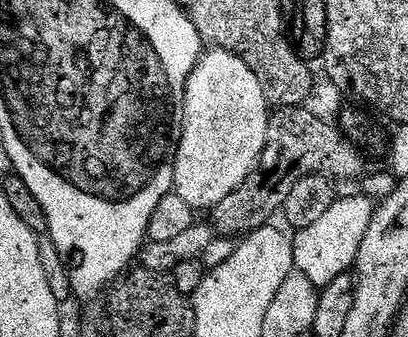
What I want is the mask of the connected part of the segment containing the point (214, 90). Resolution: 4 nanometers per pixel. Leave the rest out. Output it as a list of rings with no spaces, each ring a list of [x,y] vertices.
[[[214,48],[204,49],[199,56],[199,63],[193,68],[193,72],[187,81],[185,88],[185,100],[183,101],[183,135],[179,141],[179,151],[177,152],[177,160],[175,161],[175,184],[173,193],[181,196],[185,203],[189,204],[195,212],[210,212],[215,206],[221,204],[227,196],[233,191],[239,189],[244,180],[254,172],[254,164],[256,157],[261,156],[264,148],[266,148],[266,130],[269,117],[269,103],[265,92],[261,88],[261,84],[257,80],[257,76],[249,68],[249,64],[245,64],[243,58],[238,58],[233,52],[228,50],[216,50]]]

